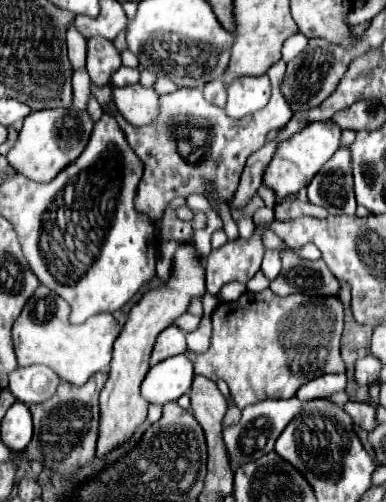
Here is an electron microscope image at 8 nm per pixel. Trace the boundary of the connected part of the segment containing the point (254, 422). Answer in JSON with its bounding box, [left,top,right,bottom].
[222,397,300,469]

